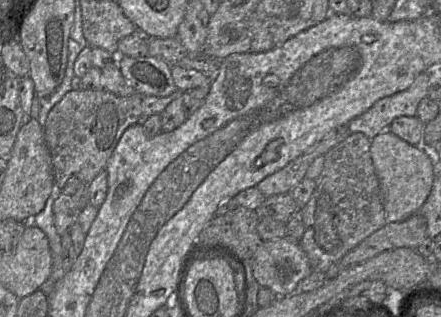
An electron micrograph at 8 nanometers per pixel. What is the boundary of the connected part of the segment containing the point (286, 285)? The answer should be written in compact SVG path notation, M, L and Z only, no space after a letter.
M285 236L280 239L263 241L251 259L254 277L261 287L271 289L277 296L293 294L297 285L306 278L312 268L298 240Z

